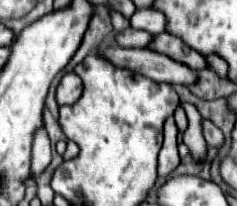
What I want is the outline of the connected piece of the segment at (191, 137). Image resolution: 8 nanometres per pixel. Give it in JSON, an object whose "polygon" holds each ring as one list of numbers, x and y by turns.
{"polygon":[[181,102,187,118,189,118,189,128,185,130,183,134,183,142,189,146,191,154,197,158,197,160,203,160,205,158,205,140,203,140,203,134,201,134,201,116,197,112,197,108,189,102]]}

